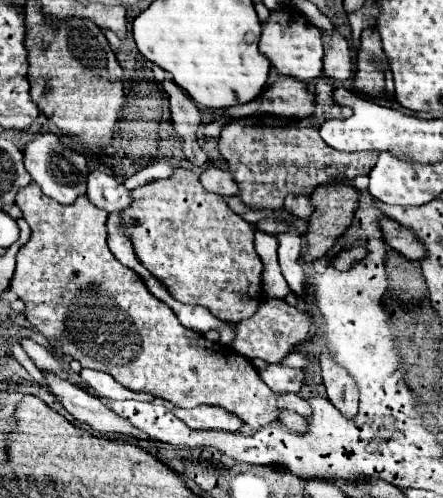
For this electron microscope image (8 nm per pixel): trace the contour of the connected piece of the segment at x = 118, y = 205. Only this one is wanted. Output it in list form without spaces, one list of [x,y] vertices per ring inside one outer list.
[[[101,171],[89,173],[87,197],[95,207],[99,207],[107,213],[123,211],[131,203],[129,189],[125,189],[123,183],[115,181],[111,175],[101,173]]]

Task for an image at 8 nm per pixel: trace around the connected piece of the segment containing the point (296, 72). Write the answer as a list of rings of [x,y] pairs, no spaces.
[[[277,9],[271,11],[269,19],[261,25],[261,39],[259,39],[259,51],[271,61],[271,65],[277,69],[277,73],[293,77],[301,83],[309,83],[311,79],[317,79],[321,75],[323,67],[323,33],[315,25],[311,25],[301,13],[291,9]]]

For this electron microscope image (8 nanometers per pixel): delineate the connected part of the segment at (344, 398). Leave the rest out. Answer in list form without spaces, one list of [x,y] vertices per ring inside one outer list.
[[[319,359],[323,369],[323,383],[327,387],[327,399],[335,409],[345,417],[353,419],[357,415],[357,385],[349,379],[349,373],[343,367],[337,367],[331,359]]]

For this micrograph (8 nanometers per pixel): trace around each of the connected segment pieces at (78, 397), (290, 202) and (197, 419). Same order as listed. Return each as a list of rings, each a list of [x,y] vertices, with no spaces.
[[[41,369],[49,393],[53,393],[59,403],[81,423],[91,425],[95,431],[101,433],[129,433],[133,437],[141,437],[141,439],[149,439],[145,433],[141,433],[139,429],[135,429],[129,421],[121,419],[119,415],[115,415],[113,411],[109,411],[97,397],[89,395],[87,391],[79,389],[77,385],[57,377],[51,371]]]
[[[291,193],[291,195],[285,197],[283,209],[287,213],[299,217],[299,219],[309,219],[309,215],[313,213],[313,205],[309,203],[309,199],[303,197],[303,195],[295,195],[295,193]]]
[[[199,405],[193,409],[179,409],[175,407],[173,413],[185,421],[193,429],[221,429],[221,431],[239,431],[243,425],[237,415],[221,409],[221,407],[209,407],[209,405]]]

